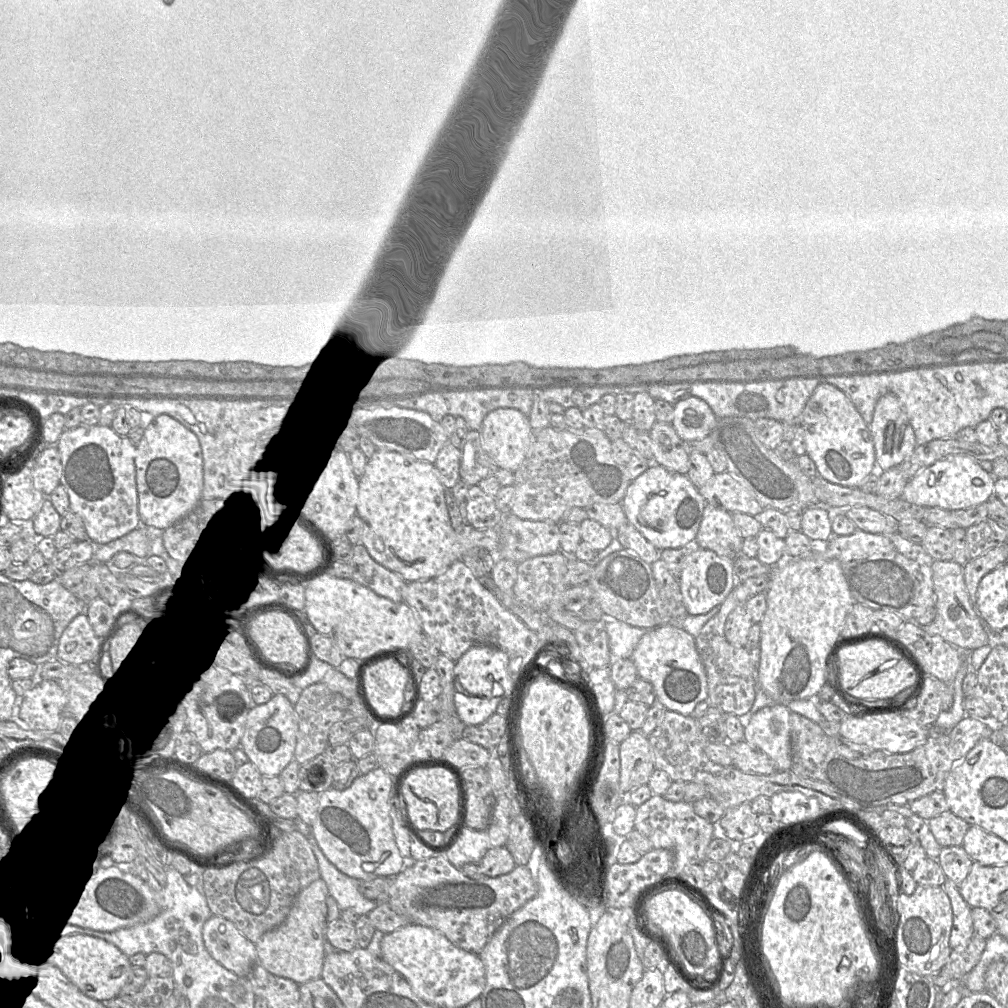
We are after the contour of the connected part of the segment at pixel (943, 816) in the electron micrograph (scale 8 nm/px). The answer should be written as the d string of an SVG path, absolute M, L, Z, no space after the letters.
M951 811L941 813L927 820L929 828L941 847L961 846L964 836L971 826Z

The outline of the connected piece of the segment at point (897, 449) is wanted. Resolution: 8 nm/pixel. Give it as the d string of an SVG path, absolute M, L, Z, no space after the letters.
M892 394L879 398L868 426L873 438L876 466L882 471L899 466L917 446L914 430Z

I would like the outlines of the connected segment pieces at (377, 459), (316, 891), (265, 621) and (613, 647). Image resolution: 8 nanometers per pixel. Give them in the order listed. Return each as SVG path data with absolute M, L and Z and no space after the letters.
M377 450L368 460L364 474L359 478L357 515L364 523L361 544L375 561L400 575L406 582L434 578L467 552L485 549L490 553L497 553L500 545L499 526L476 530L465 524L462 530L453 529L447 510L445 491L446 488L440 482L434 464L394 451Z
M321 878L303 889L296 896L286 919L276 928L266 932L256 943L258 963L273 975L290 979L297 984L321 978L326 956L328 896L327 885Z
M277 610L262 611L252 619L249 629L267 659L296 666L304 662L304 638L287 614Z
M610 618L604 619L603 627L608 635L611 663L613 660L630 658L642 636L650 630Z

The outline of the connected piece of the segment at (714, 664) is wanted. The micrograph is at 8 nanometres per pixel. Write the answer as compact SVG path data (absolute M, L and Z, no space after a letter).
M732 590L720 605L719 612L702 627L698 636L695 637L696 649L707 676L709 706L716 706L723 713L733 714L737 717L746 714L751 709L757 692L756 669L751 662L749 651L744 647L732 646L724 634L726 619L739 604L745 603L739 603Z

